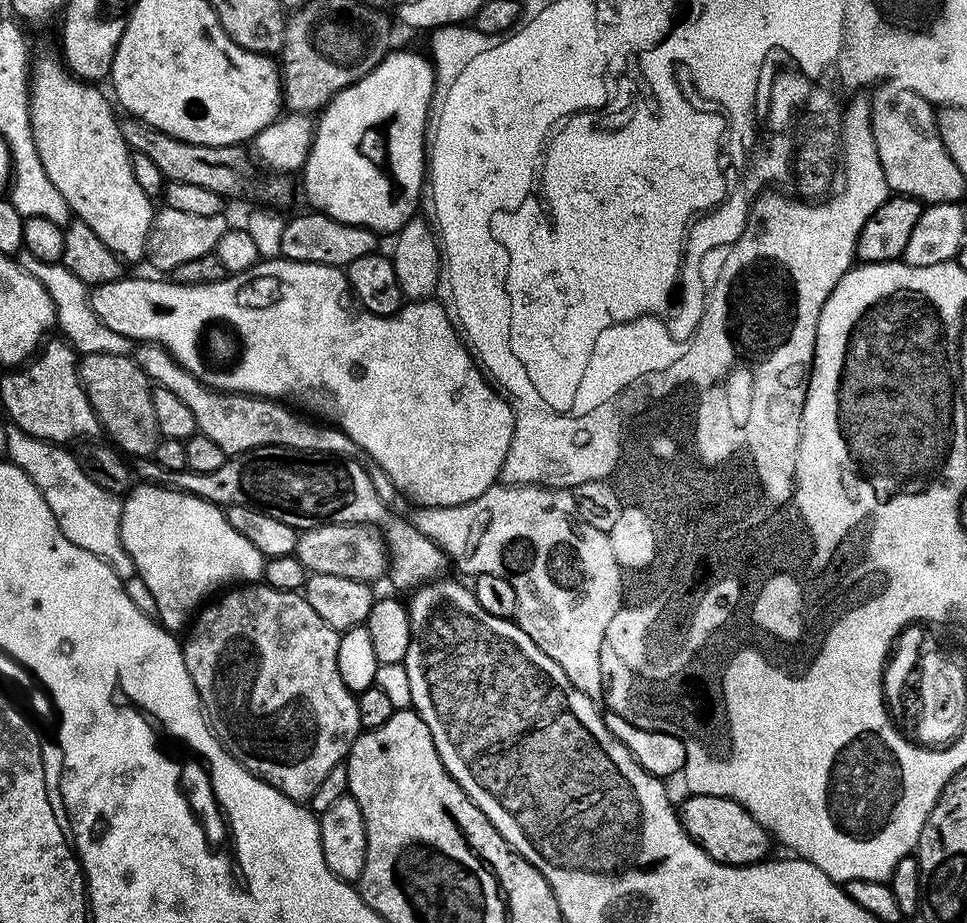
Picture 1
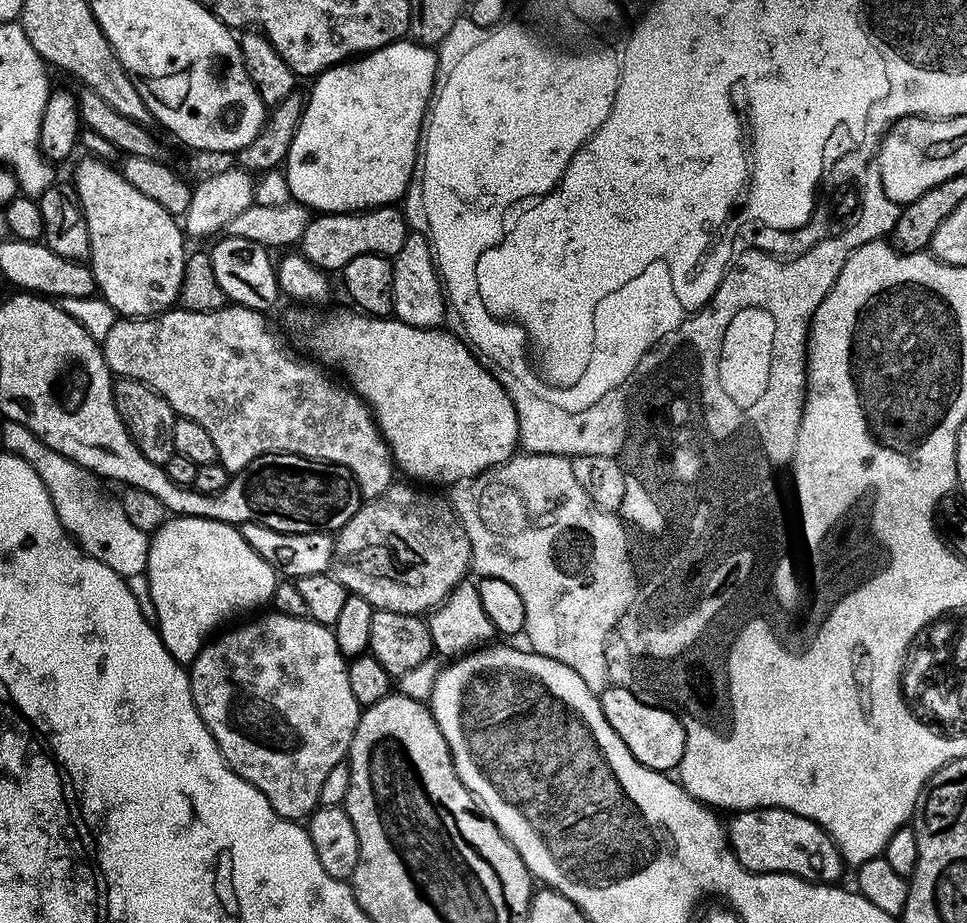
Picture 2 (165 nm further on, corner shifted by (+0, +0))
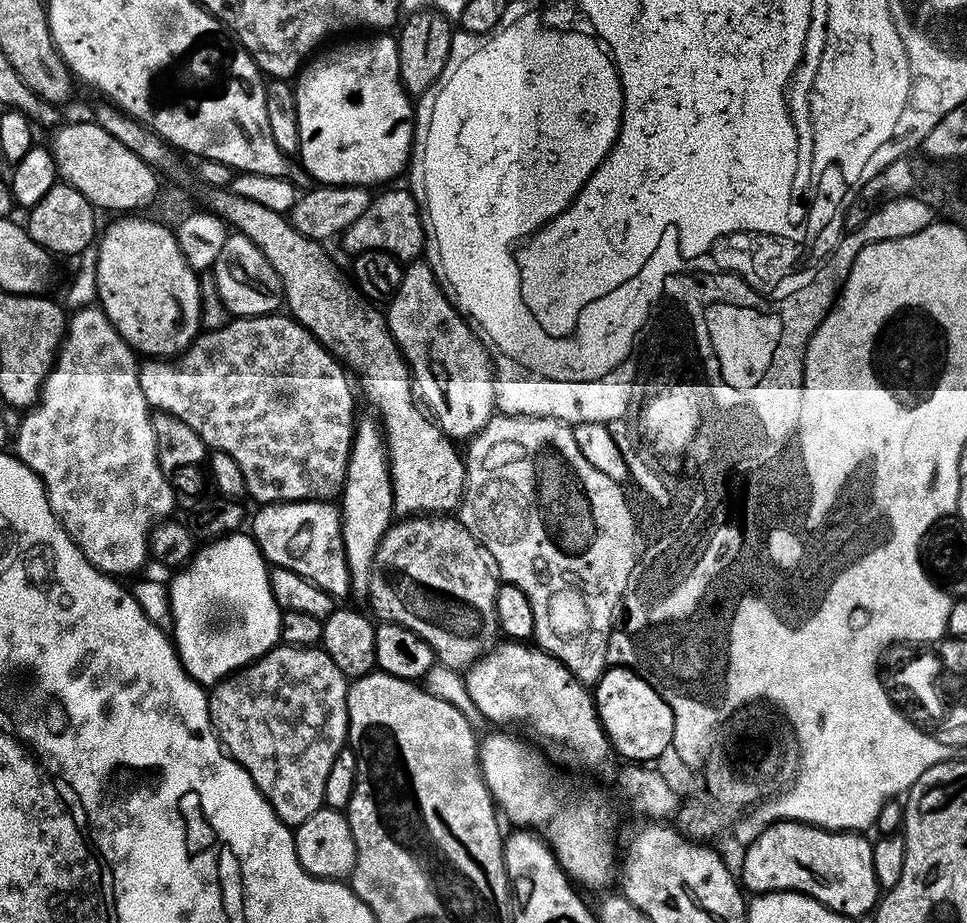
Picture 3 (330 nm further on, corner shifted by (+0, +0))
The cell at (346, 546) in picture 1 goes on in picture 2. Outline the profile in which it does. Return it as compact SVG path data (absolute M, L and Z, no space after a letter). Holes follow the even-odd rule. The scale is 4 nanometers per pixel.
M393 482L389 488L384 491L382 496L373 500L364 500L360 508L354 514L354 518L350 518L346 522L346 526L342 526L340 531L334 536L334 556L337 561L340 560L344 565L338 571L338 578L342 582L342 586L348 589L353 596L361 596L371 602L373 609L376 610L394 610L398 614L410 614L411 616L420 616L421 614L431 613L440 607L448 595L455 590L459 584L465 583L467 572L472 568L472 547L470 546L470 538L466 534L466 530L462 526L462 522L456 516L456 512L452 508L451 503L447 499L439 500L436 496L431 496L428 492L415 492L411 488L411 483L400 484Z

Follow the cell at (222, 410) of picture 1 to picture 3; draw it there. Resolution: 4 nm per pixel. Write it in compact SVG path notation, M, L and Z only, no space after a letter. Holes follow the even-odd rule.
M280 315L237 316L229 319L228 324L222 326L222 330L201 331L200 335L192 341L192 345L175 359L145 359L139 365L142 394L146 394L146 402L149 408L170 414L174 418L182 418L182 422L186 422L186 426L190 426L190 430L194 430L194 434L198 434L198 438L202 438L202 442L209 449L222 454L230 454L234 458L234 462L238 462L242 475L246 477L247 495L253 496L257 500L255 502L257 505L279 504L293 500L331 501L333 498L339 497L340 493L344 491L344 479L350 462L352 439L358 423L358 415L356 416L357 393L354 391L354 384L349 373L345 371L340 361L328 349L322 347L299 322L293 320L291 315Z

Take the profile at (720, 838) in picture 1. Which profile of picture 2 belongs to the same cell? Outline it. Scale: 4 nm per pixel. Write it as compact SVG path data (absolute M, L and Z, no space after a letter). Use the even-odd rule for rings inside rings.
M757 808L735 813L731 818L733 820L726 824L728 843L741 866L749 868L751 872L785 872L803 880L810 880L813 884L832 886L839 881L836 879L846 869L846 861L837 850L836 843L829 838L827 830L810 818L799 816L785 808Z

